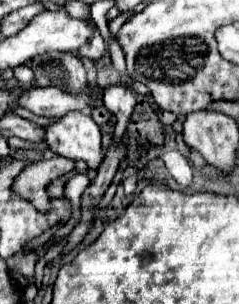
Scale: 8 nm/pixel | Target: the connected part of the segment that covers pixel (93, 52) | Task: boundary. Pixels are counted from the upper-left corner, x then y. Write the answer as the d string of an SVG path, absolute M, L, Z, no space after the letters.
M96 32L94 38L78 50L78 54L84 58L90 58L90 60L100 60L106 54L106 44L104 44L104 38L100 36L100 32Z

